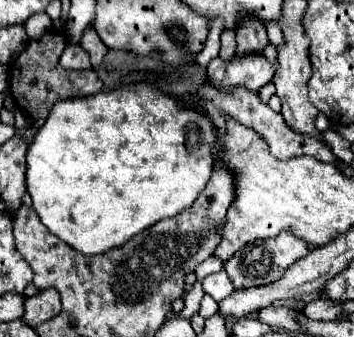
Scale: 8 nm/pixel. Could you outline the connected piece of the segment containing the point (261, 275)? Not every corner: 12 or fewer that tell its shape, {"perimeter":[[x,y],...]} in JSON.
{"perimeter":[[292,231],[246,243],[226,265],[234,287],[274,283],[312,249]]}

